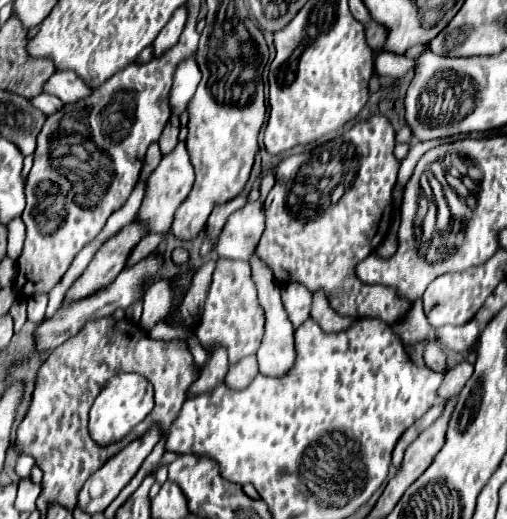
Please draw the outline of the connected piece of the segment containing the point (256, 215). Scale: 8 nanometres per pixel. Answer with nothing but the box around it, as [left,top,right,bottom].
[216,203,264,261]

